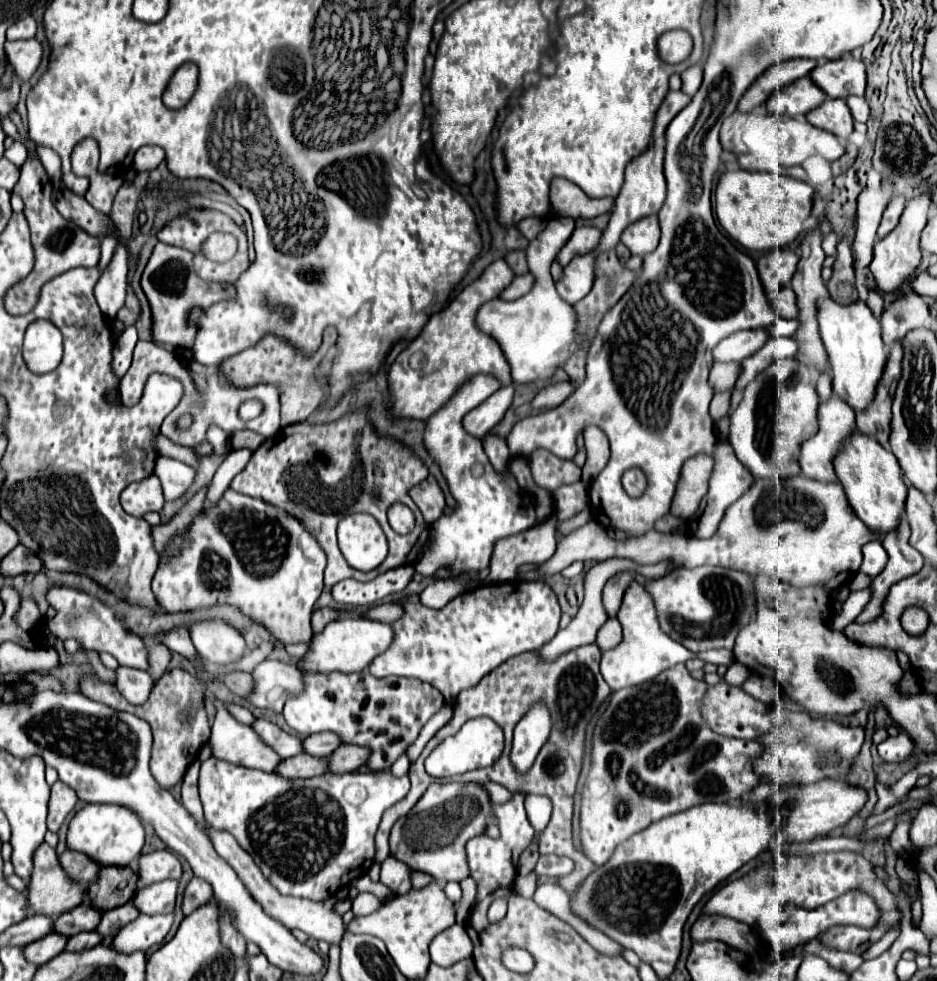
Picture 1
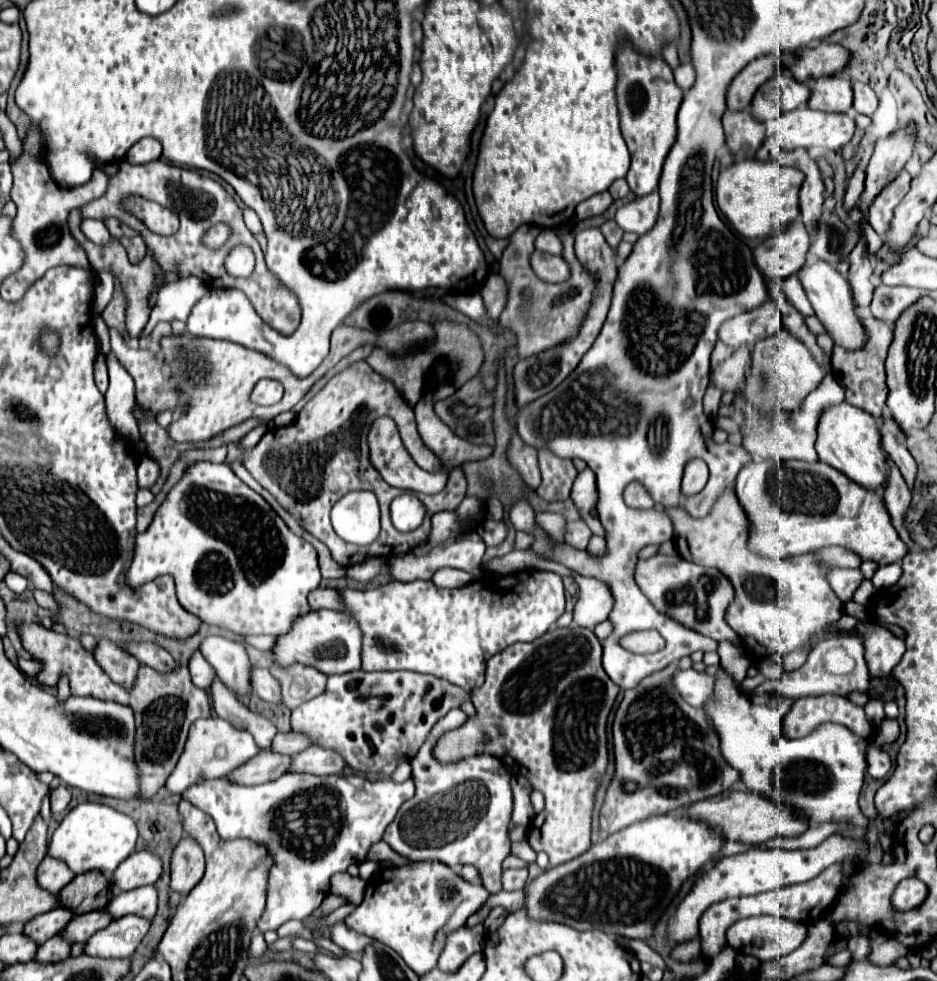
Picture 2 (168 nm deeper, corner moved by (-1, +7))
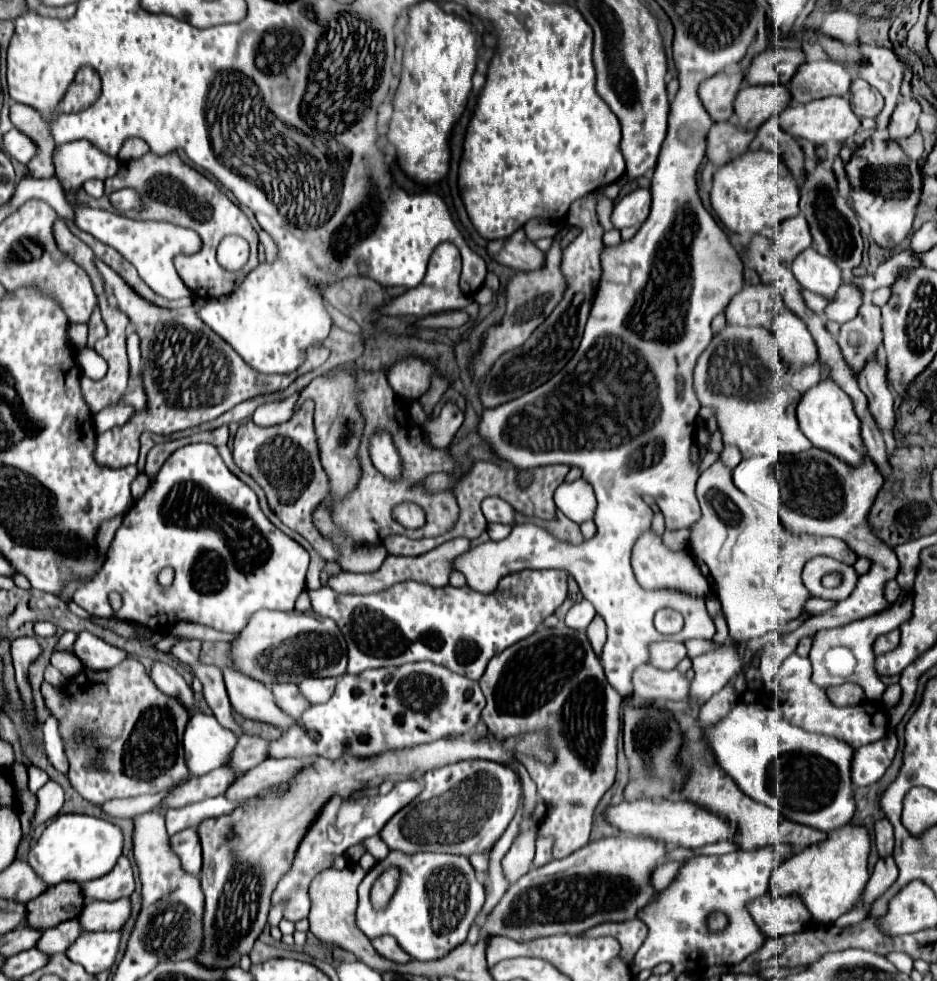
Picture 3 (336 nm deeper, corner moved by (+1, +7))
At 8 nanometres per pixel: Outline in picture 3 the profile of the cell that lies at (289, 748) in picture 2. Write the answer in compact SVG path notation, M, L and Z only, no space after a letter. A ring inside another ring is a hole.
M243 734L239 738L227 766L231 766L233 770L243 774L243 772L255 768L257 764L261 764L261 760L267 760L267 752L269 752L269 740L265 740L261 736Z

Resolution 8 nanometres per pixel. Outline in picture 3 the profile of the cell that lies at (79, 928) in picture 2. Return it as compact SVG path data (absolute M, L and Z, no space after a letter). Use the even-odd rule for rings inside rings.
M65 920L59 926L53 926L49 930L43 932L43 936L37 942L37 948L43 950L45 954L57 954L57 952L65 952L83 932L81 922L75 920Z

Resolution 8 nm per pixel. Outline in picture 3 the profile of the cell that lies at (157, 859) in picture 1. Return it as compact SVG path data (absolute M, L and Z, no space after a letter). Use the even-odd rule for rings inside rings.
M121 856L109 874L105 874L103 878L81 884L81 890L83 890L85 898L107 900L107 902L119 900L123 896L131 896L135 890L133 866L129 864L127 856Z

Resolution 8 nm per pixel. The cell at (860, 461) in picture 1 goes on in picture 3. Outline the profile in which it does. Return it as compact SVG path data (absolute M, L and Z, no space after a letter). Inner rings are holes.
M823 380L819 386L807 390L797 406L797 420L801 432L811 440L819 450L829 450L829 454L841 458L849 466L861 466L865 458L865 446L861 438L861 422L853 410L851 398L833 382Z

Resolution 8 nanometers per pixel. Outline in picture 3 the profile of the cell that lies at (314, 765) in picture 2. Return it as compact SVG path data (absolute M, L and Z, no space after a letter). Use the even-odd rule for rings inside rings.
M301 758L265 760L259 766L245 772L241 778L237 778L237 782L233 782L233 786L225 792L225 796L229 800L251 798L253 794L257 794L267 786L293 780L305 766L309 766L309 760L301 760Z

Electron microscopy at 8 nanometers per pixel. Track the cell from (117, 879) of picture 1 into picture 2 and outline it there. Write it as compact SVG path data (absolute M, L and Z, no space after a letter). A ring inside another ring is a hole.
M85 872L61 888L57 900L73 914L103 910L111 900L111 882L101 872Z

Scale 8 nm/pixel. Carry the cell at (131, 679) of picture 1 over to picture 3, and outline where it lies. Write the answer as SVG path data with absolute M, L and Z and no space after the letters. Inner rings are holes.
M79 632L73 650L83 662L83 666L89 666L93 670L111 670L129 656L125 650L107 644L91 632Z

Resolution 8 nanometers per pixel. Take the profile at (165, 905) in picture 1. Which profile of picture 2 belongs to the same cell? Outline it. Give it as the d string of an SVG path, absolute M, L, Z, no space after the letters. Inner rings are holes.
M143 886L129 892L121 892L111 898L111 902L105 906L105 912L119 920L127 914L139 914L141 918L153 918L157 910L157 888L155 886Z

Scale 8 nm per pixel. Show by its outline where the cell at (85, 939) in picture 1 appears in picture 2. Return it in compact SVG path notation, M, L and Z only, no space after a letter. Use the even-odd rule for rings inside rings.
M51 938L45 944L41 944L35 952L35 962L63 962L69 958L71 944L63 938Z

